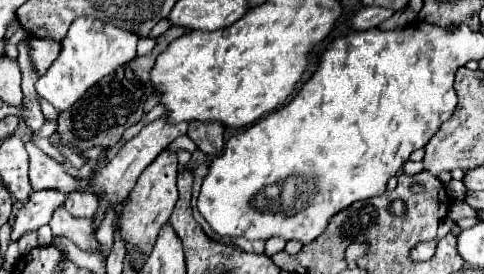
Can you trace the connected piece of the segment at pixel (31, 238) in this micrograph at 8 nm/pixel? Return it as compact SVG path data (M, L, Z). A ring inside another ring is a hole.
M35 231L24 234L18 240L19 252L22 256L24 256L24 254L27 254L28 252L30 252L30 250L32 250L37 246L38 246L38 234Z

